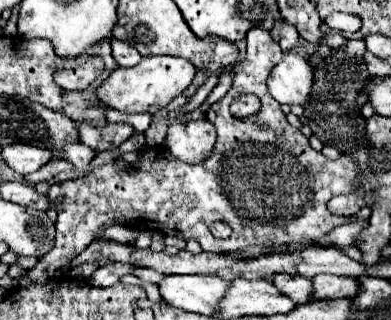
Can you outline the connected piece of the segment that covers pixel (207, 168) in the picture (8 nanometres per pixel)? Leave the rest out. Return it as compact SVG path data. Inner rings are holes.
M250 28L246 42L248 54L232 70L232 88L206 112L206 118L216 126L218 134L212 154L198 164L186 164L164 146L144 148L130 170L120 170L116 160L112 160L94 168L84 178L50 188L52 194L48 196L62 204L56 220L54 248L42 256L26 278L16 278L16 286L54 278L54 270L76 258L94 240L94 234L110 224L126 224L134 230L154 230L186 241L196 240L206 252L228 252L252 244L280 246L316 242L334 226L370 216L370 206L364 206L360 214L348 218L328 212L326 204L332 196L360 192L360 168L348 154L340 154L338 160L328 160L288 120L284 124L284 112L266 88L270 70L278 64L282 50L272 34L262 28ZM240 94L254 94L262 102L260 112L248 118L234 118L230 104ZM262 122L270 128L262 130ZM218 220L230 224L230 238L222 240L212 236L210 226Z

